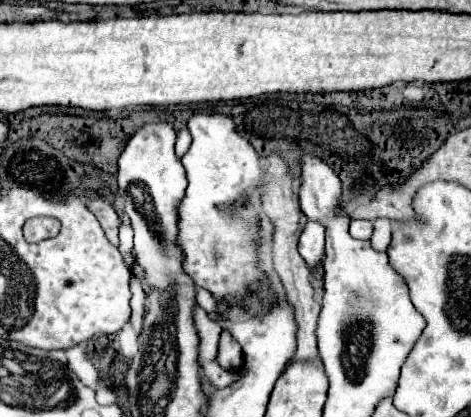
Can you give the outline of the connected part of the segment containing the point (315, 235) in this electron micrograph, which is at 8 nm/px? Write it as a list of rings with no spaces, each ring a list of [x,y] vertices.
[[[307,222],[305,230],[299,236],[299,254],[303,256],[303,260],[307,260],[309,266],[317,264],[323,260],[323,248],[325,248],[325,232],[323,232],[323,224],[319,222]]]

